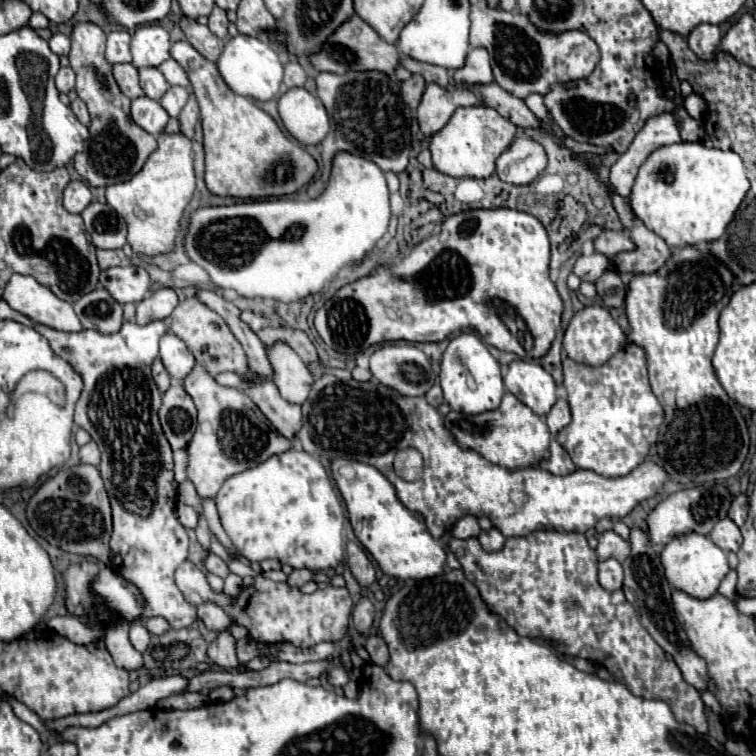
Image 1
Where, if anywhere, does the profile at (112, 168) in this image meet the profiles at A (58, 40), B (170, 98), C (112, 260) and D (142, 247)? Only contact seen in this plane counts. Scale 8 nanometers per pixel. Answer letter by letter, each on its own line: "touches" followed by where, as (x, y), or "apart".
A: touches (70, 44)
B: apart
C: apart
D: touches (139, 169)

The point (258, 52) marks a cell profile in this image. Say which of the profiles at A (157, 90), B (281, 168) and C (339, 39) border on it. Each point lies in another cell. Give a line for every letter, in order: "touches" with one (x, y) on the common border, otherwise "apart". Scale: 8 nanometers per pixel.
A: apart
B: touches (231, 88)
C: apart

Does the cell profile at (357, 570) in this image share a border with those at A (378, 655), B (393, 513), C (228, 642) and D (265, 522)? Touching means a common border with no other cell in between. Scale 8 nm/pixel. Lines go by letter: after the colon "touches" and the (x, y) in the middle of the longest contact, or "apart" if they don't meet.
A: apart
B: touches (364, 548)
C: apart
D: touches (344, 553)

